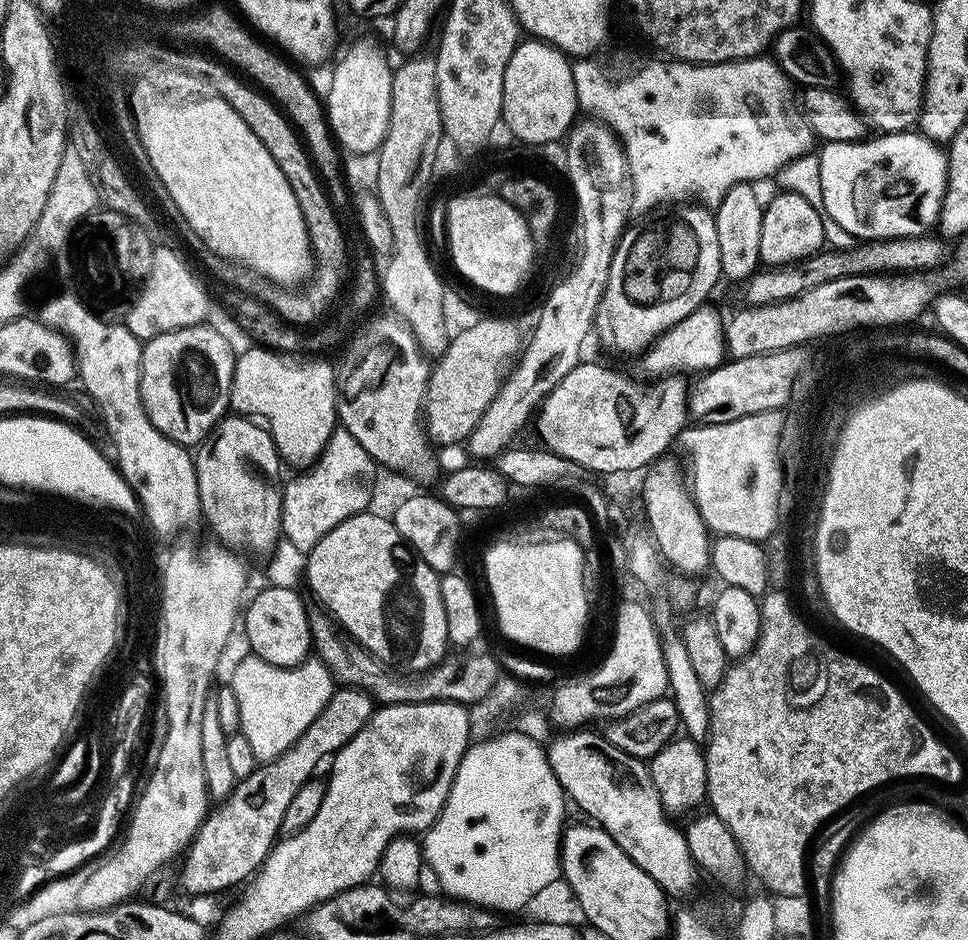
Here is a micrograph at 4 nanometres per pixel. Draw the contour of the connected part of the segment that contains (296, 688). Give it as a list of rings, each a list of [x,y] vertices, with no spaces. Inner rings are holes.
[[[248,654],[236,664],[230,687],[240,707],[239,731],[252,747],[257,761],[276,759],[297,740],[318,714],[334,691],[334,681],[328,667],[318,658],[309,658],[296,668],[279,668]]]

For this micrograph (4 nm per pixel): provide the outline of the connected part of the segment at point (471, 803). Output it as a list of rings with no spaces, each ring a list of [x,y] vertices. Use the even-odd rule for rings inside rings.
[[[517,730],[494,735],[469,743],[442,814],[423,833],[422,849],[423,863],[428,872],[436,875],[439,891],[445,897],[501,914],[524,910],[538,890],[545,889],[561,875],[560,842],[566,827],[566,797],[541,741]]]

